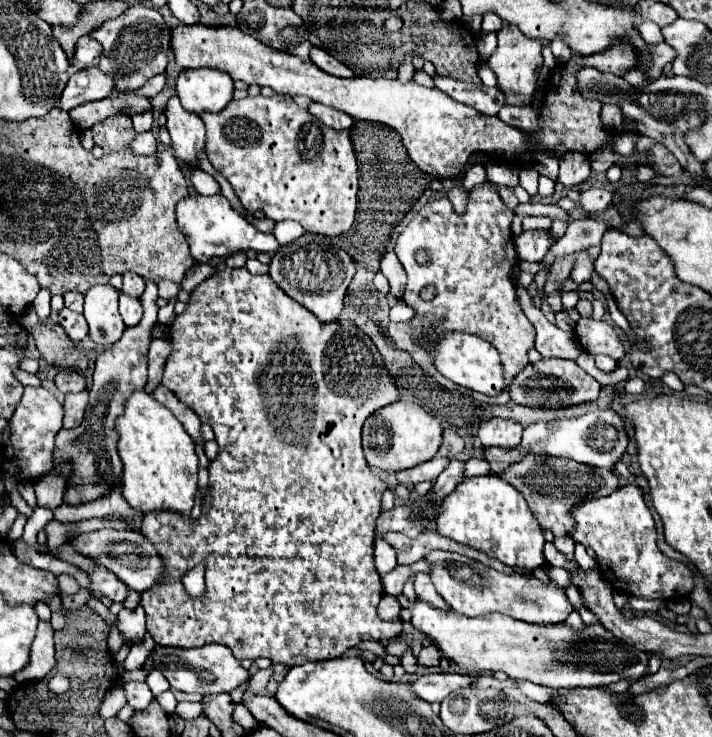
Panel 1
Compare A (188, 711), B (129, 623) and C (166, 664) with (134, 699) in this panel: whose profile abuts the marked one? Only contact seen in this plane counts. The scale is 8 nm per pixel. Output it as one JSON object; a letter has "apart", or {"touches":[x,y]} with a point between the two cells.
{"A":"apart","B":"apart","C":"apart"}

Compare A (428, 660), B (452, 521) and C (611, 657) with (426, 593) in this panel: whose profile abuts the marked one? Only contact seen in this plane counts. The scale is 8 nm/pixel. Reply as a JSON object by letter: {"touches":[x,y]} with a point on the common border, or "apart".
{"A":"apart","B":"apart","C":{"touches":[432,604]}}

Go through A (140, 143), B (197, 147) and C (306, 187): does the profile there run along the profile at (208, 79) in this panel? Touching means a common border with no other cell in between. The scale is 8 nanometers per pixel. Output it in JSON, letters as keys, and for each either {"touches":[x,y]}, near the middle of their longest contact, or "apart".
{"A":"apart","B":{"touches":[184,107]},"C":{"touches":[216,112]}}

